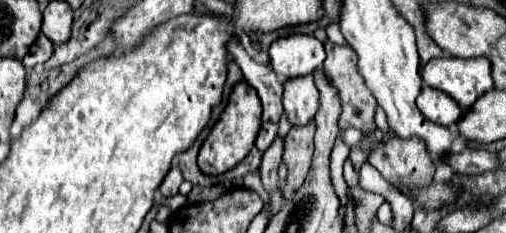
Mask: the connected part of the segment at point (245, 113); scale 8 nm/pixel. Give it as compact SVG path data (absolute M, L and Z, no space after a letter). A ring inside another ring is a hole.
M243 80L233 88L225 112L221 114L219 122L213 126L211 134L207 136L207 140L199 150L197 164L201 172L205 176L219 176L225 174L227 170L233 170L255 146L255 138L259 130L261 130L261 102L257 92L253 92L253 88Z

